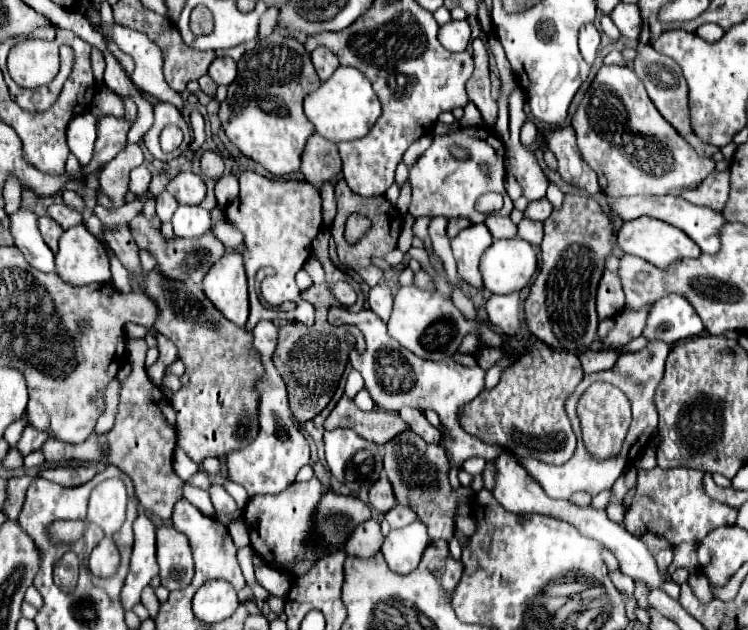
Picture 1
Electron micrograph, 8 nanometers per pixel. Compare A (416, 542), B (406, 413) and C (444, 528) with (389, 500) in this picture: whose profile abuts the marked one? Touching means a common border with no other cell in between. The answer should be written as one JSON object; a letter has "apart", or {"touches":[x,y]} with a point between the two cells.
{"A":"apart","B":"apart","C":{"touches":[391,486]}}

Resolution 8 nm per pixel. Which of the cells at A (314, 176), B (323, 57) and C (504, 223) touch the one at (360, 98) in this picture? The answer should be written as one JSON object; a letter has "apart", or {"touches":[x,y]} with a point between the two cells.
{"A":{"touches":[325,139]},"B":{"touches":[331,75]},"C":"apart"}

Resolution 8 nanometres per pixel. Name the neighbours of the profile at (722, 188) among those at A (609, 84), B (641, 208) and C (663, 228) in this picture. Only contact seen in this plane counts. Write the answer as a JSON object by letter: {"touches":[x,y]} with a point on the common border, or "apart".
{"A":{"touches":[697,185]},"B":{"touches":[697,204]},"C":"apart"}

